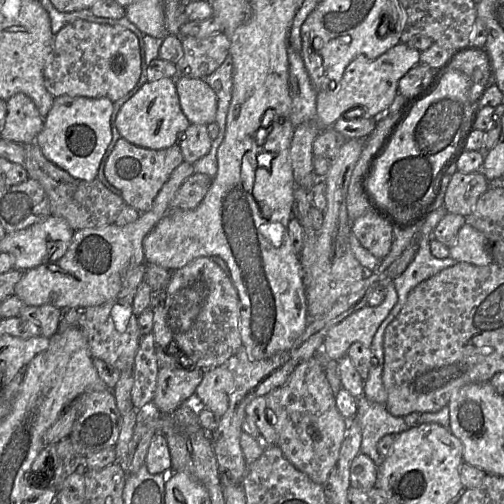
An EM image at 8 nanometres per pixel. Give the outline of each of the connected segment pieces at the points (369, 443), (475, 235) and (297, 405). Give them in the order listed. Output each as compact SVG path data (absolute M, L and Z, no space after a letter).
M365 395L357 398L357 413L354 417L362 431L360 453L369 456L380 467L384 458L379 454L377 444L382 437L408 430L403 417L392 415L386 405L371 402Z
M467 222L459 230L449 251L449 258L458 263L465 262L475 266L494 263L486 237Z
M318 354L302 361L282 386L270 391L265 397L270 421L276 432L276 445L298 470L304 472L313 482L324 485L338 459L349 421L337 409L335 394Z

